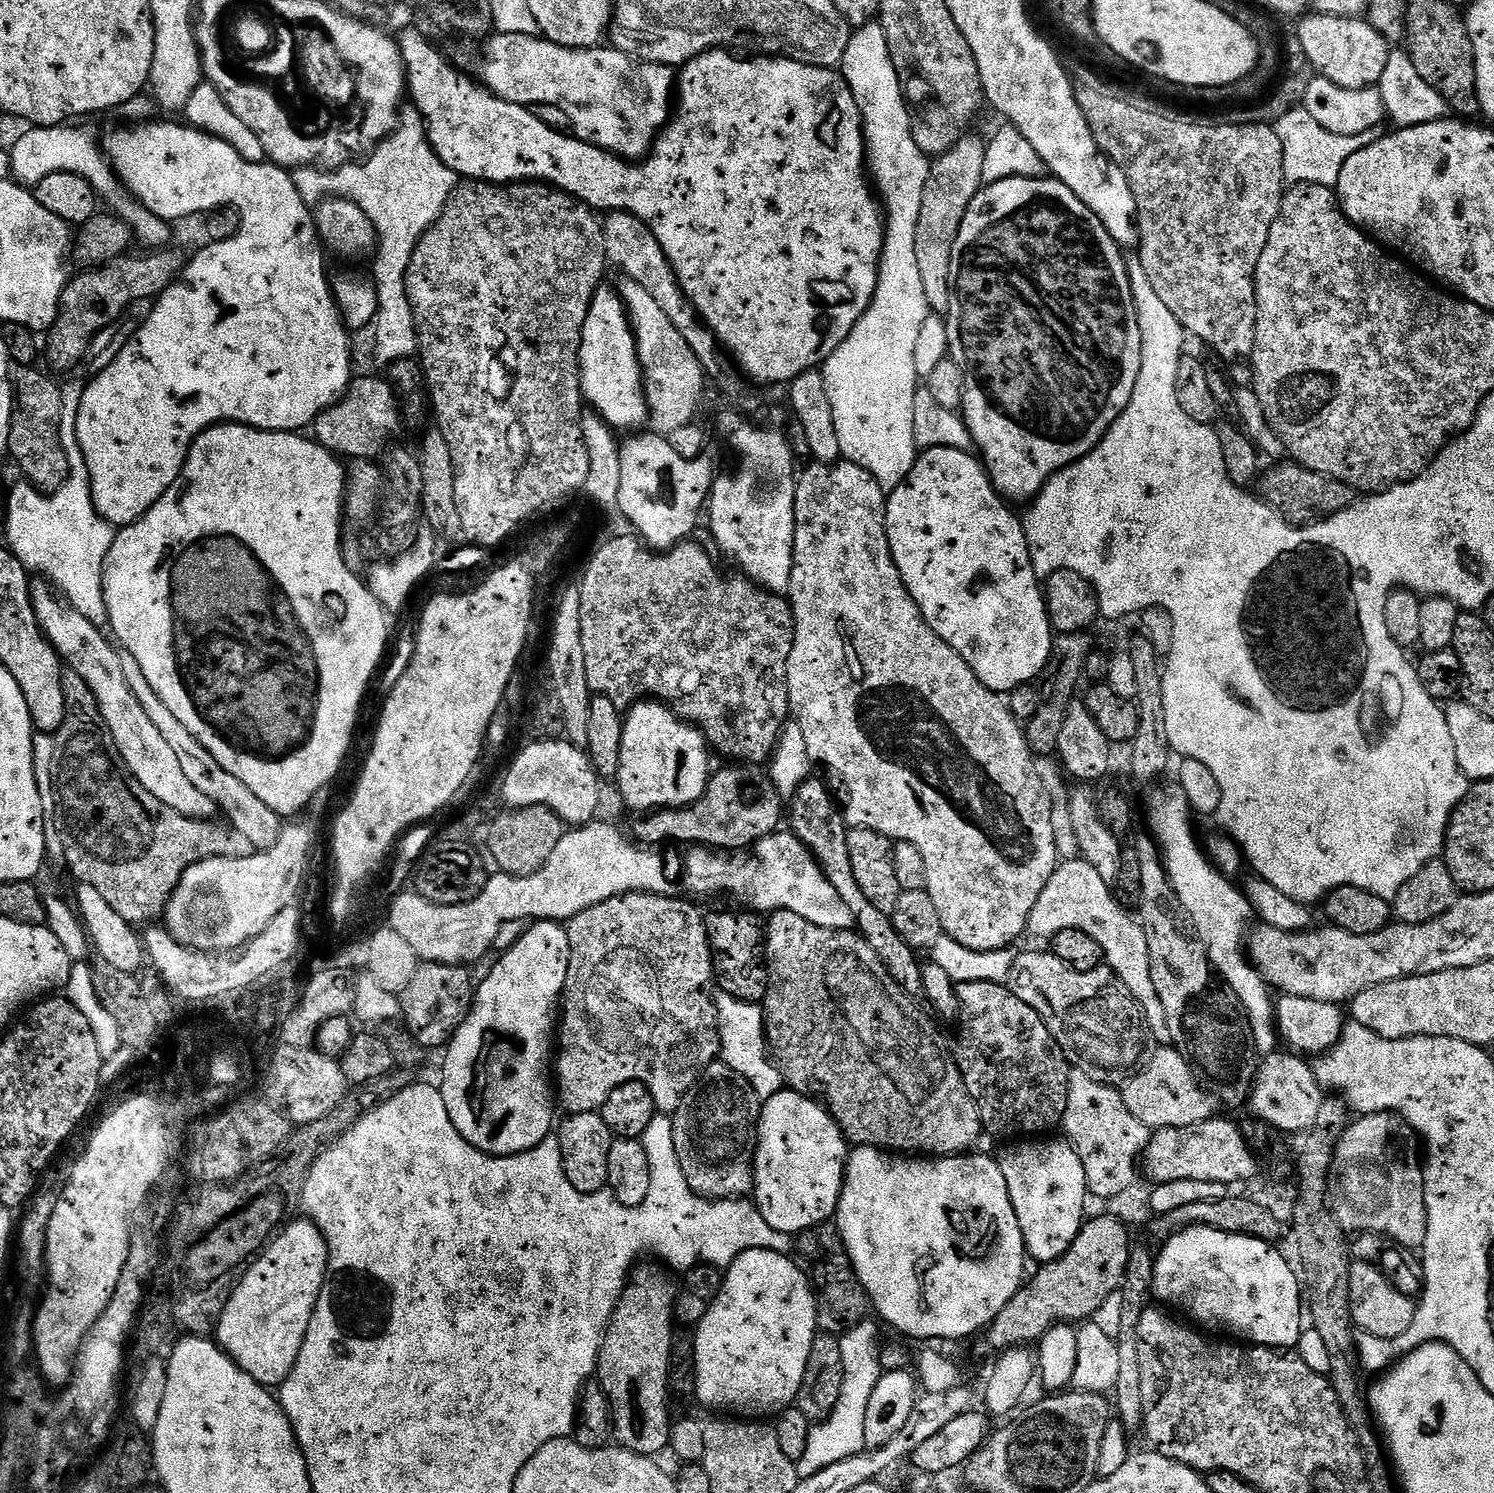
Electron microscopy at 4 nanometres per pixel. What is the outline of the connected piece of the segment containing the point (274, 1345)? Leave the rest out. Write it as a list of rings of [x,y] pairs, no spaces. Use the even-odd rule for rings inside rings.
[[[295,1220],[285,1223],[272,1243],[249,1263],[248,1271],[236,1283],[232,1296],[224,1304],[214,1329],[215,1339],[224,1353],[238,1367],[246,1370],[246,1374],[253,1376],[269,1390],[279,1389],[280,1385],[286,1382],[290,1370],[294,1370],[294,1362],[298,1362],[298,1354],[302,1350],[302,1342],[306,1338],[314,1306],[328,1275],[328,1243],[324,1241],[324,1235],[311,1220]]]

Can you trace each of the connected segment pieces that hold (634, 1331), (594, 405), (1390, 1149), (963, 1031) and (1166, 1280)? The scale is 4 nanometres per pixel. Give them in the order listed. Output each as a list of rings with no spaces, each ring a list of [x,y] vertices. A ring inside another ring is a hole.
[[[644,1263],[633,1267],[628,1277],[628,1284],[624,1287],[624,1293],[621,1294],[620,1301],[616,1304],[612,1320],[608,1324],[604,1341],[600,1347],[595,1379],[600,1381],[602,1390],[606,1390],[606,1398],[610,1398],[612,1427],[619,1447],[627,1448],[630,1452],[637,1452],[639,1456],[656,1458],[659,1457],[660,1451],[668,1448],[668,1439],[674,1423],[673,1417],[668,1417],[668,1408],[670,1409],[668,1370],[673,1365],[674,1331],[672,1332],[672,1328],[674,1329],[678,1284],[677,1281],[675,1284],[667,1276],[669,1273],[659,1263]]]
[[[601,286],[594,294],[586,314],[586,326],[582,326],[580,390],[587,405],[599,413],[613,430],[628,434],[643,429],[649,423],[648,399],[644,393],[644,375],[628,312],[624,309],[619,291],[608,287]]]
[[[1370,1112],[1353,1119],[1334,1150],[1328,1179],[1328,1204],[1348,1234],[1373,1232],[1403,1248],[1423,1249],[1426,1242],[1422,1141],[1394,1112]]]
[[[966,982],[965,984],[957,984],[956,993],[958,994],[958,1002],[960,1003],[960,1015],[958,1017],[960,1033],[956,1036],[956,1052],[954,1051],[954,1059],[956,1065],[960,1067],[962,1078],[966,1082],[966,1090],[976,1100],[976,1105],[980,1111],[980,1123],[983,1131],[987,1133],[987,1135],[989,1132],[992,1136],[1036,1138],[1041,1134],[1051,1133],[1048,1132],[1051,1128],[1059,1129],[1064,1123],[1066,1102],[1068,1101],[1068,1083],[1072,1077],[1073,1069],[1068,1063],[1068,1059],[1062,1050],[1062,1046],[1058,1046],[1054,1034],[1050,1034],[1050,1030],[1046,1026],[1046,1022],[1038,1014],[1038,1010],[1026,1006],[1026,1002],[1022,1002],[1022,998],[1018,998],[1018,994],[1014,994],[1009,990],[1007,983],[995,984],[994,982]]]
[[[1184,1228],[1163,1244],[1164,1249],[1155,1253],[1151,1288],[1151,1295],[1160,1299],[1161,1305],[1173,1304],[1189,1312],[1201,1329],[1229,1332],[1229,1337],[1252,1346],[1297,1347],[1302,1331],[1302,1284],[1297,1269],[1288,1265],[1276,1246],[1213,1228]]]

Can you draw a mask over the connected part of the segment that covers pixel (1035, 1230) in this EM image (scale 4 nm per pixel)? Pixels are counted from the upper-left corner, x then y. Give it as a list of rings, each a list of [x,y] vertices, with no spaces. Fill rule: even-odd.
[[[1052,1138],[1012,1142],[998,1155],[1002,1178],[1006,1178],[1010,1190],[1010,1202],[1018,1214],[1018,1226],[1022,1230],[1027,1255],[1031,1259],[1033,1256],[1040,1266],[1062,1258],[1062,1254],[1070,1250],[1084,1225],[1084,1207],[1090,1201],[1082,1158],[1078,1158],[1071,1143],[1059,1144],[1048,1139]]]

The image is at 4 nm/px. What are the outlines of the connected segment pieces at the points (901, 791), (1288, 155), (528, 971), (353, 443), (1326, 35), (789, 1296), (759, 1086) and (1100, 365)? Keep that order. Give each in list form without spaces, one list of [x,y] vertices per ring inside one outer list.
[[[837,462],[835,464],[817,464],[809,463],[809,468],[799,473],[796,482],[796,534],[794,536],[794,570],[790,574],[790,586],[786,593],[787,599],[792,606],[792,613],[796,619],[796,633],[794,634],[794,646],[790,650],[790,662],[788,663],[788,706],[794,713],[795,723],[800,725],[803,737],[806,738],[806,750],[809,751],[809,758],[812,762],[821,760],[838,780],[848,780],[848,788],[852,788],[852,808],[842,808],[844,814],[844,823],[849,829],[869,828],[878,834],[888,837],[893,842],[910,842],[922,850],[922,858],[926,858],[926,891],[930,898],[934,898],[934,907],[938,910],[938,918],[942,918],[945,936],[949,936],[954,942],[962,942],[975,952],[993,952],[1002,950],[1009,946],[1015,945],[1016,939],[1025,935],[1030,918],[1030,910],[1034,910],[1034,902],[1042,898],[1042,890],[1046,890],[1046,882],[1058,867],[1056,860],[1056,824],[1052,821],[1052,800],[1048,797],[1048,788],[1044,785],[1044,780],[1040,777],[1040,772],[1036,769],[1037,761],[1034,759],[1034,753],[1031,746],[1028,745],[1028,738],[1021,721],[1014,718],[1014,714],[1008,708],[1007,699],[1001,693],[987,688],[983,682],[970,670],[970,666],[961,656],[954,651],[949,644],[942,638],[924,620],[924,615],[920,607],[910,598],[906,586],[902,582],[902,574],[892,557],[890,542],[886,534],[886,522],[884,521],[884,509],[886,507],[886,493],[882,486],[878,486],[875,475],[868,468],[863,468],[857,464],[847,462]]]
[[[1303,106],[1290,110],[1282,119],[1276,121],[1274,127],[1282,142],[1285,181],[1289,185],[1317,184],[1331,189],[1335,189],[1342,174],[1342,166],[1346,166],[1350,154],[1358,154],[1358,150],[1378,142],[1386,134],[1383,127],[1371,128],[1353,136],[1330,134],[1330,130],[1318,126],[1318,122],[1310,118]]]
[[[537,920],[525,930],[525,933],[518,938],[516,944],[501,951],[498,958],[500,958],[500,961],[489,970],[488,977],[481,984],[479,981],[474,992],[470,1014],[446,1045],[446,1051],[443,1053],[443,1055],[445,1054],[444,1081],[439,1081],[438,1087],[442,1098],[446,1102],[446,1114],[450,1114],[450,1122],[454,1122],[458,1134],[462,1134],[462,1138],[466,1138],[466,1142],[470,1142],[470,1146],[474,1146],[478,1151],[491,1156],[513,1156],[536,1148],[554,1132],[554,1120],[552,1124],[552,1104],[554,1108],[554,1076],[552,1073],[554,1068],[554,1029],[558,1024],[558,1009],[562,1004],[566,974],[570,970],[570,938],[568,937],[567,927],[563,923],[554,920]]]
[[[357,375],[340,401],[332,404],[316,419],[314,439],[326,450],[349,461],[376,460],[379,452],[395,438],[400,424],[400,406],[396,403],[396,395],[392,393],[387,379]]]
[[[1316,12],[1305,15],[1297,24],[1300,25],[1294,28],[1294,35],[1302,42],[1302,50],[1306,54],[1306,58],[1312,63],[1313,69],[1319,75],[1325,76],[1330,82],[1350,90],[1379,85],[1382,72],[1386,68],[1390,45],[1386,38],[1382,38],[1382,34],[1378,34],[1378,30],[1374,30],[1374,26],[1368,24],[1367,19],[1355,16],[1327,16],[1321,12]]]
[[[755,1248],[746,1250],[733,1264],[728,1265],[723,1273],[724,1281],[720,1287],[718,1298],[706,1310],[706,1318],[702,1318],[700,1324],[695,1325],[694,1332],[694,1396],[701,1400],[708,1408],[713,1408],[716,1414],[731,1414],[736,1418],[768,1418],[775,1417],[796,1404],[796,1396],[802,1386],[802,1378],[806,1374],[806,1362],[810,1362],[810,1346],[814,1342],[818,1331],[816,1322],[816,1294],[812,1291],[812,1286],[806,1272],[803,1272],[798,1265],[792,1261],[791,1255],[783,1252],[771,1252]]]
[[[723,994],[715,997],[716,1010],[720,1018],[720,1056],[760,1095],[761,1101],[770,1099],[782,1091],[780,1069],[771,1055],[768,1037],[764,1034],[764,1010],[760,1004],[747,1004],[733,996]]]
[[[1011,176],[1002,182],[985,184],[974,198],[974,202],[970,202],[970,210],[966,210],[966,218],[962,218],[962,226],[958,226],[958,242],[954,242],[954,254],[950,258],[950,278],[952,279],[952,297],[950,298],[950,310],[946,314],[948,355],[951,359],[959,360],[964,365],[964,373],[966,374],[966,394],[964,395],[964,407],[962,409],[964,424],[970,430],[973,445],[978,449],[978,452],[980,448],[981,453],[979,452],[979,455],[982,457],[984,467],[988,469],[988,477],[992,479],[992,487],[1000,493],[1005,501],[1024,500],[1023,502],[1031,502],[1044,489],[1046,482],[1055,472],[1061,472],[1066,466],[1078,462],[1083,456],[1090,454],[1100,445],[1101,438],[1106,435],[1110,426],[1126,410],[1126,406],[1130,402],[1130,394],[1134,394],[1134,386],[1138,382],[1138,370],[1142,366],[1142,334],[1138,330],[1138,314],[1130,290],[1125,253],[1114,242],[1114,238],[1110,238],[1106,226],[1102,226],[1102,222],[1098,222],[1098,214],[1094,214],[1094,210],[1090,210],[1090,206],[1086,206],[1086,202],[1082,202],[1082,198],[1078,198],[1078,194],[1074,194],[1074,190],[1070,190],[1070,186],[1066,186],[1061,180],[1055,178]]]

